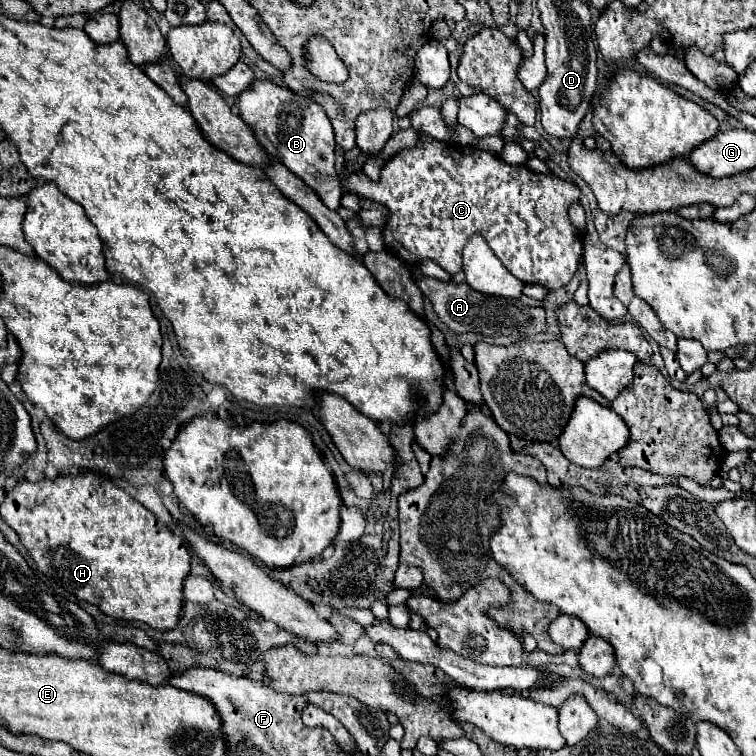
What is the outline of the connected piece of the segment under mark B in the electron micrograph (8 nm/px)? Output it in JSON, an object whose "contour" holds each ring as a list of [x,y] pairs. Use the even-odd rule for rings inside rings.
{"contour":[[[255,79],[249,89],[237,97],[239,115],[255,131],[255,137],[263,149],[279,163],[283,163],[291,173],[303,179],[329,209],[339,209],[341,185],[335,171],[335,137],[333,127],[321,105],[313,99],[283,89],[271,81]]]}

